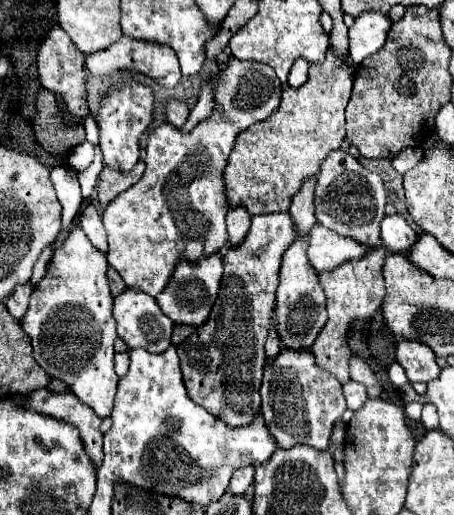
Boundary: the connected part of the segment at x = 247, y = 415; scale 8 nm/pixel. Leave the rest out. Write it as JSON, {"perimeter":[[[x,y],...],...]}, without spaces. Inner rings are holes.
{"perimeter":[[[288,211],[254,215],[246,239],[222,257],[222,285],[208,321],[178,345],[190,399],[230,427],[244,427],[260,413],[260,383],[266,365],[264,343],[272,325],[278,271],[282,253],[294,239],[296,231]]]}

